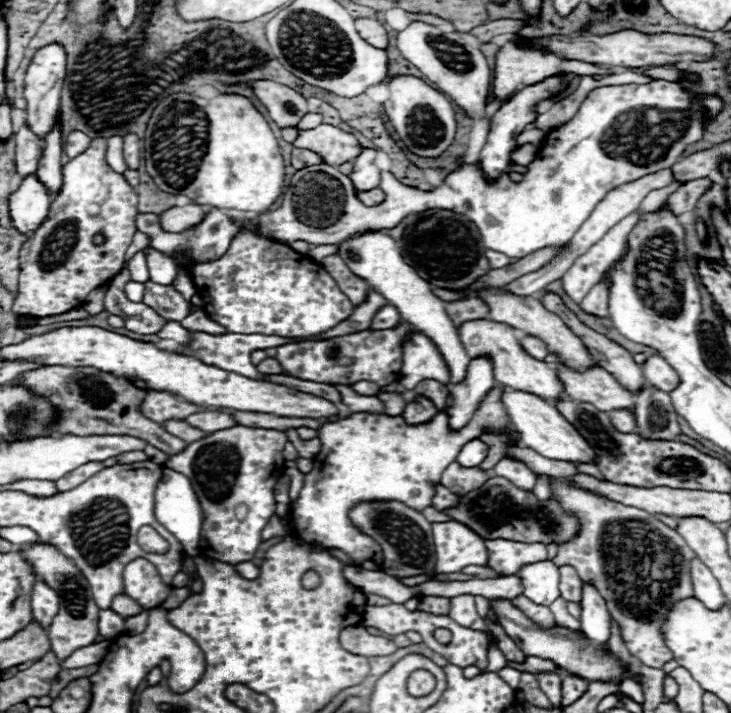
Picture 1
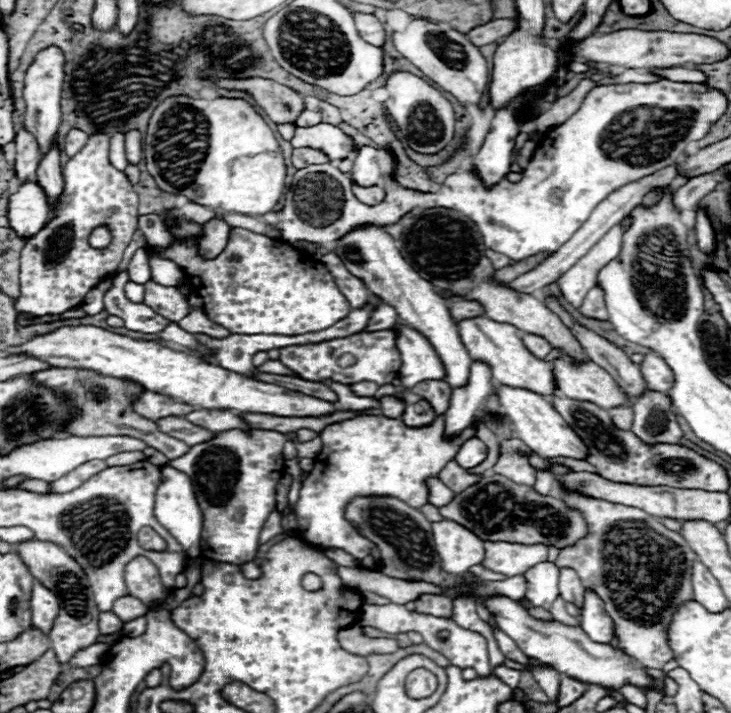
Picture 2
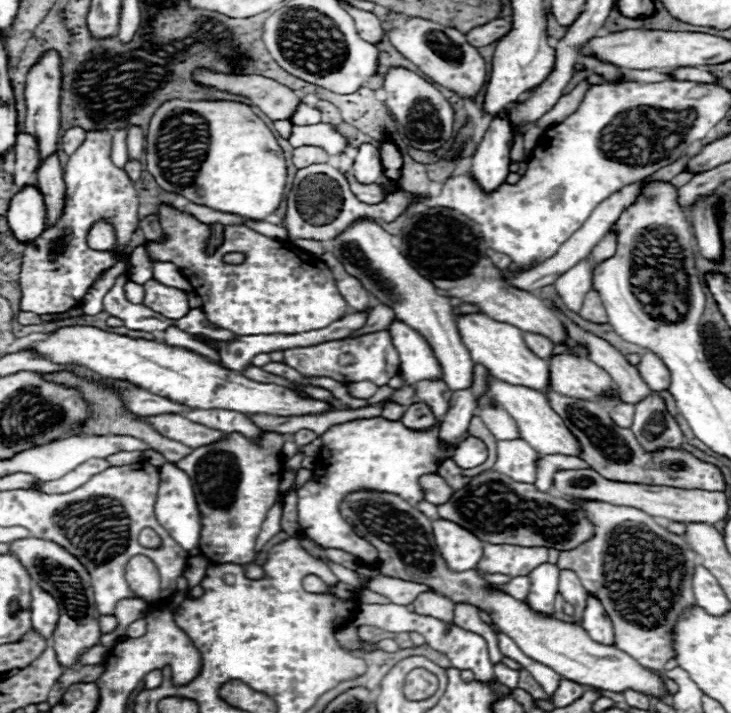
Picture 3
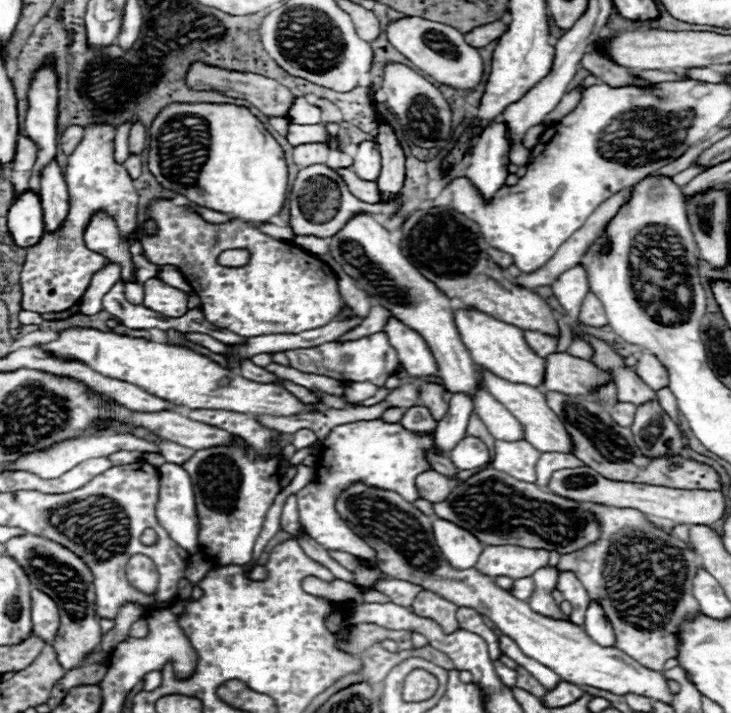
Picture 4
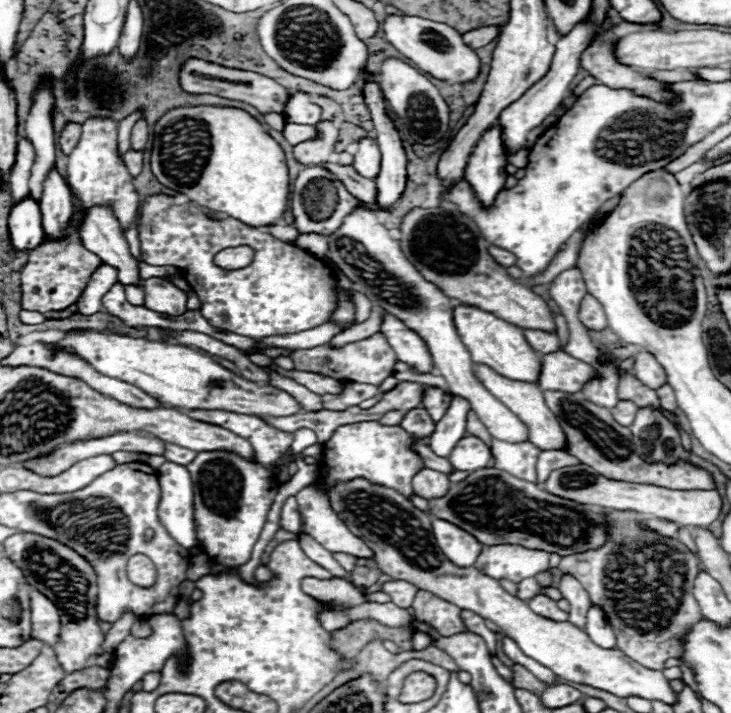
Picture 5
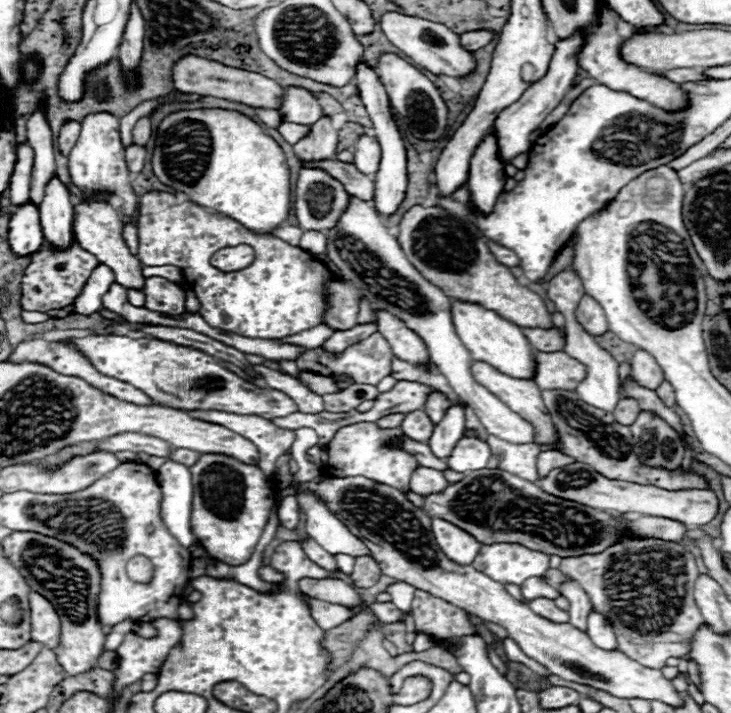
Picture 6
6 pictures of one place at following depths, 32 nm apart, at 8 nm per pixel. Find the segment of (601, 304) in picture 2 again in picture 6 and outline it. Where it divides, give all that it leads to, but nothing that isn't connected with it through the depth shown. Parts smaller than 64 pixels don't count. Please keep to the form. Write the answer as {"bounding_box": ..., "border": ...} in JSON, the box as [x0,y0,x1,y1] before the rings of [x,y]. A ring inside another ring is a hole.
{"bounding_box":[576,294,608,336],"border":[[[588,294],[580,300],[578,310],[576,310],[576,316],[578,316],[578,322],[592,336],[604,334],[608,330],[608,322],[606,322],[606,316],[604,316],[602,306],[592,296],[588,296]]]}

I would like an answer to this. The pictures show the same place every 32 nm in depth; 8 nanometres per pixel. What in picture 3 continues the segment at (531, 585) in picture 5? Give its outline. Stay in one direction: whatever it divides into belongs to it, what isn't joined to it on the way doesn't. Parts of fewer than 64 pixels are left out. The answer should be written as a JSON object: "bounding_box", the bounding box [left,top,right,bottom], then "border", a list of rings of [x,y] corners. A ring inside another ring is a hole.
{"bounding_box":[494,576,530,600],"border":[[[526,576],[522,578],[512,578],[508,584],[494,584],[494,588],[498,588],[500,592],[506,592],[508,596],[514,596],[518,600],[526,600],[528,590],[530,590],[530,580]]]}

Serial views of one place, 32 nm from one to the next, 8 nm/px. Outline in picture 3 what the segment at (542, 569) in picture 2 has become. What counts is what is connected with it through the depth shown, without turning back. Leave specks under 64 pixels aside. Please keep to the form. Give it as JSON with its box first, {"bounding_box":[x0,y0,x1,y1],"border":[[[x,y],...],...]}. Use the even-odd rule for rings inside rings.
{"bounding_box":[528,564,558,614],"border":[[[540,564],[528,574],[530,580],[530,592],[528,592],[528,604],[532,610],[548,612],[552,614],[554,598],[558,594],[558,568],[556,564]]]}

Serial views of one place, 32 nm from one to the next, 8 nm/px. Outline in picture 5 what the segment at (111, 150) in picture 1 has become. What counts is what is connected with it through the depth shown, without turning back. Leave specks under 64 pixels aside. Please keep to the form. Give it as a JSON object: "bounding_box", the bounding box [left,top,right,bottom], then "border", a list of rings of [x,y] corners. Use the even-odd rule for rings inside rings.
{"bounding_box":[118,114,140,158],"border":[[[132,114],[128,116],[128,120],[122,120],[118,124],[118,154],[124,158],[124,154],[130,150],[130,130],[136,124],[140,114]]]}

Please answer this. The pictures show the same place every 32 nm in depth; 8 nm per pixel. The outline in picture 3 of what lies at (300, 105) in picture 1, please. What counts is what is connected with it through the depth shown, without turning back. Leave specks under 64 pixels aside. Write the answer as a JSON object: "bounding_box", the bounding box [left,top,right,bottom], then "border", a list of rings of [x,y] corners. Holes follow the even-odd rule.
{"bounding_box":[194,70,300,120],"border":[[[198,70],[194,76],[202,84],[250,98],[252,104],[258,106],[270,120],[292,120],[300,104],[294,90],[262,76],[224,76],[204,70]]]}

